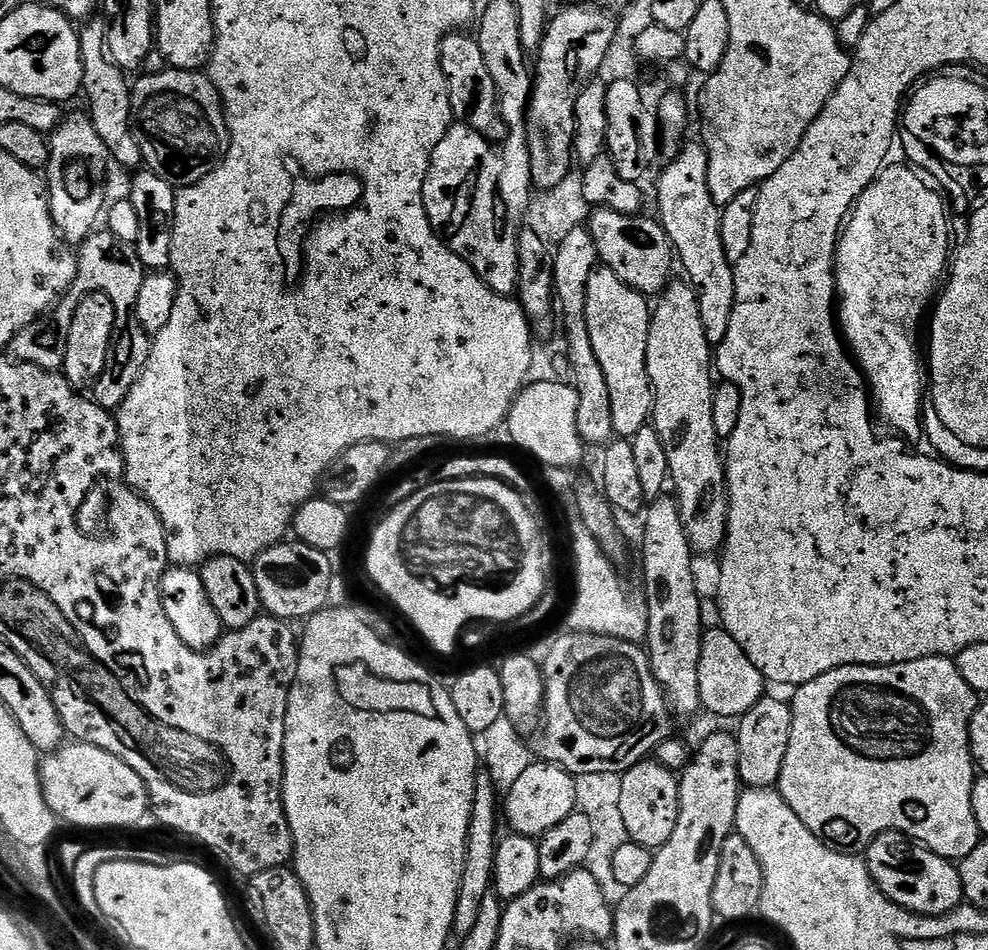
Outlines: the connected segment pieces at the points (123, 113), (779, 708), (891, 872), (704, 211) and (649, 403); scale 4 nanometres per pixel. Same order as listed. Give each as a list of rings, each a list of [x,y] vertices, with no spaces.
[[[94,16],[86,20],[79,29],[80,57],[83,62],[82,94],[88,102],[86,111],[94,122],[94,128],[102,142],[106,143],[109,155],[126,167],[136,170],[143,163],[141,148],[135,136],[131,135],[132,93],[125,71],[107,57],[105,46],[105,24],[103,17]]]
[[[772,694],[754,706],[745,716],[739,717],[740,729],[734,735],[738,742],[738,770],[741,785],[750,788],[772,788],[782,774],[782,762],[786,762],[786,750],[790,746],[792,706],[787,699],[775,700]]]
[[[900,832],[878,834],[868,847],[866,863],[868,873],[883,896],[907,912],[918,916],[944,916],[965,903],[959,867],[934,854],[911,836],[903,836]]]
[[[685,143],[675,156],[667,161],[664,173],[656,184],[656,204],[660,207],[658,219],[668,235],[678,264],[684,267],[687,283],[696,290],[702,330],[706,330],[709,344],[719,346],[730,330],[730,314],[736,301],[734,265],[722,250],[720,229],[721,205],[714,202],[708,185],[708,152],[703,143]]]
[[[597,266],[586,286],[586,330],[590,330],[594,358],[598,358],[610,390],[610,418],[614,418],[614,433],[620,438],[636,436],[638,430],[649,427],[652,418],[654,393],[646,366],[651,325],[652,308],[644,293],[626,286],[614,270]]]

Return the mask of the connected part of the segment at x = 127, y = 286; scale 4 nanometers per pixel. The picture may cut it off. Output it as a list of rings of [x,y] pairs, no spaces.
[[[107,230],[93,231],[92,235],[79,245],[76,262],[76,281],[70,289],[73,297],[89,296],[92,292],[101,292],[114,302],[116,311],[116,329],[112,335],[112,347],[108,349],[108,361],[104,373],[94,381],[94,399],[96,403],[109,410],[119,409],[126,394],[138,382],[146,362],[150,358],[152,340],[148,333],[140,329],[136,320],[136,303],[138,290],[142,290],[142,282],[146,270],[138,258],[133,245],[114,238]]]

